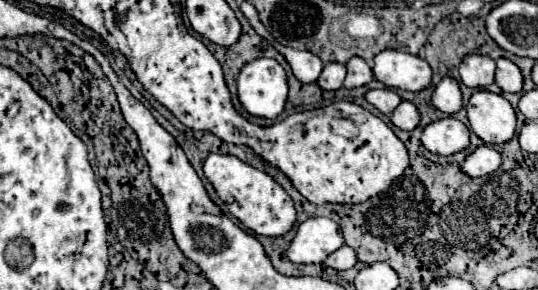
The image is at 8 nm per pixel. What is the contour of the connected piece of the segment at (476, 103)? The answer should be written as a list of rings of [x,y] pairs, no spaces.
[[[479,89],[467,103],[471,129],[485,143],[505,143],[515,135],[517,115],[511,103],[497,93]]]

